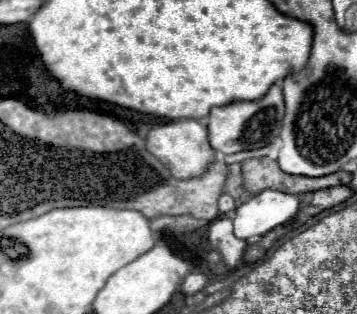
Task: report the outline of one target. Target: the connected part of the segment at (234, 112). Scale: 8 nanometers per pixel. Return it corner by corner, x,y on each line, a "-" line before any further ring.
274,84
262,100
232,102
228,106
212,108
208,116
208,142
220,154
234,154
242,150
262,148
280,134
282,118
284,118
284,98
280,84

